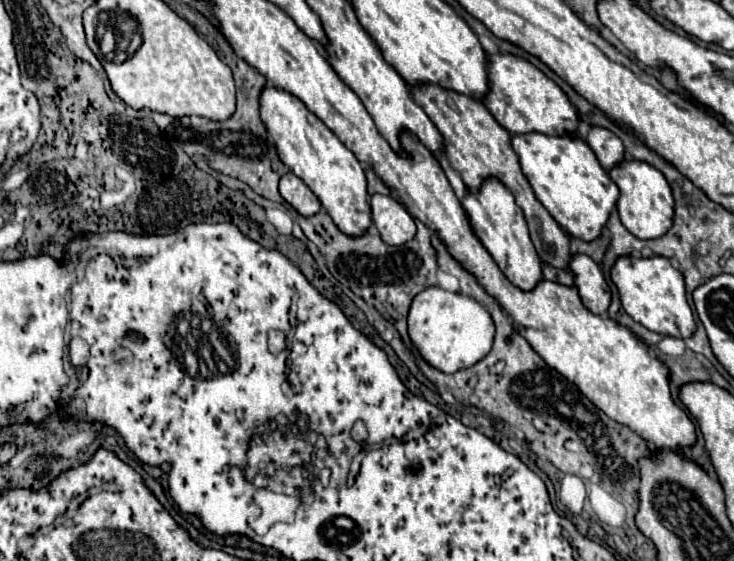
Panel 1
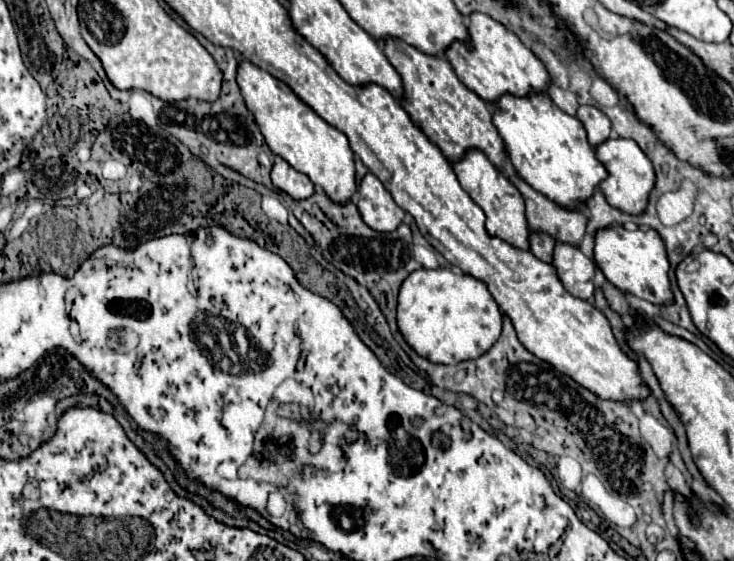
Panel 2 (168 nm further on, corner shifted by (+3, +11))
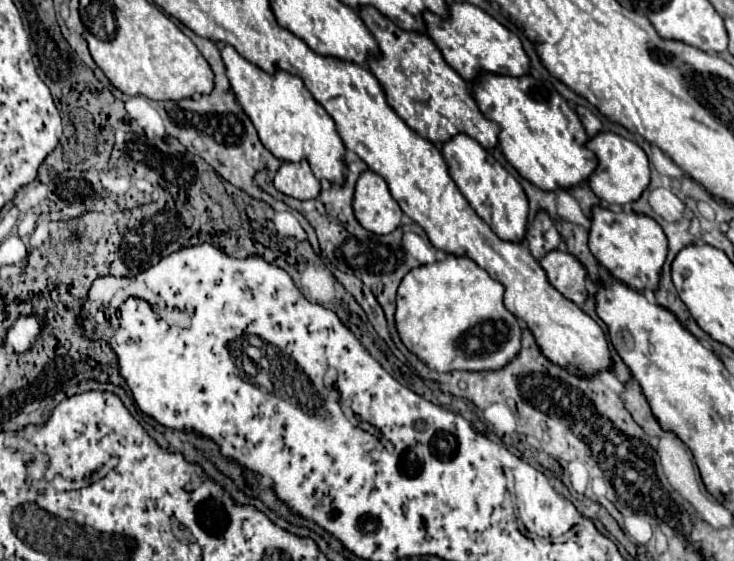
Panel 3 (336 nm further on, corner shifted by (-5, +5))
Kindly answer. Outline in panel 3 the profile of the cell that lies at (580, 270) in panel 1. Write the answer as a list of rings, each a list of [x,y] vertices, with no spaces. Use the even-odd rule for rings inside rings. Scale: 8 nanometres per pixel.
[[[549,251],[543,259],[541,259],[541,267],[545,269],[549,283],[561,291],[567,299],[571,299],[575,305],[583,307],[583,303],[587,301],[587,267],[573,257],[571,253],[565,251]]]

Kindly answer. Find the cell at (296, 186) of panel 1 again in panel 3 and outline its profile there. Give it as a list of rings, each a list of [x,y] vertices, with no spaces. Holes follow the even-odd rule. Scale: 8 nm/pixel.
[[[307,161],[283,163],[275,175],[275,189],[289,197],[307,201],[319,195],[319,181],[311,173]]]

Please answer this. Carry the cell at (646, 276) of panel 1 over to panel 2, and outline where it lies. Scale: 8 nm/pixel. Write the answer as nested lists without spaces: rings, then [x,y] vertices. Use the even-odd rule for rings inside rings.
[[[623,225],[619,227],[603,227],[595,233],[595,249],[593,249],[593,261],[603,271],[609,283],[613,283],[617,289],[633,293],[645,301],[665,305],[673,301],[673,293],[669,287],[669,261],[665,253],[663,239],[655,229],[635,229],[629,231]]]

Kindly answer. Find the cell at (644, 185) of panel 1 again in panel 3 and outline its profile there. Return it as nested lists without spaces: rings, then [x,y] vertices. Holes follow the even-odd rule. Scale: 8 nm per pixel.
[[[599,133],[597,137],[587,141],[587,147],[597,155],[599,167],[589,179],[591,191],[607,205],[625,205],[625,203],[635,203],[641,193],[649,187],[651,181],[651,171],[649,171],[649,161],[645,151],[635,143],[629,141],[617,133]]]

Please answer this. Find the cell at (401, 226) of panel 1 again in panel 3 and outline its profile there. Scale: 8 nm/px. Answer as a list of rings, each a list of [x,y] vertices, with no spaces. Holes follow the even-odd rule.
[[[365,171],[359,177],[355,187],[353,209],[359,223],[371,233],[387,235],[401,227],[403,211],[391,197],[385,179],[373,171]]]

